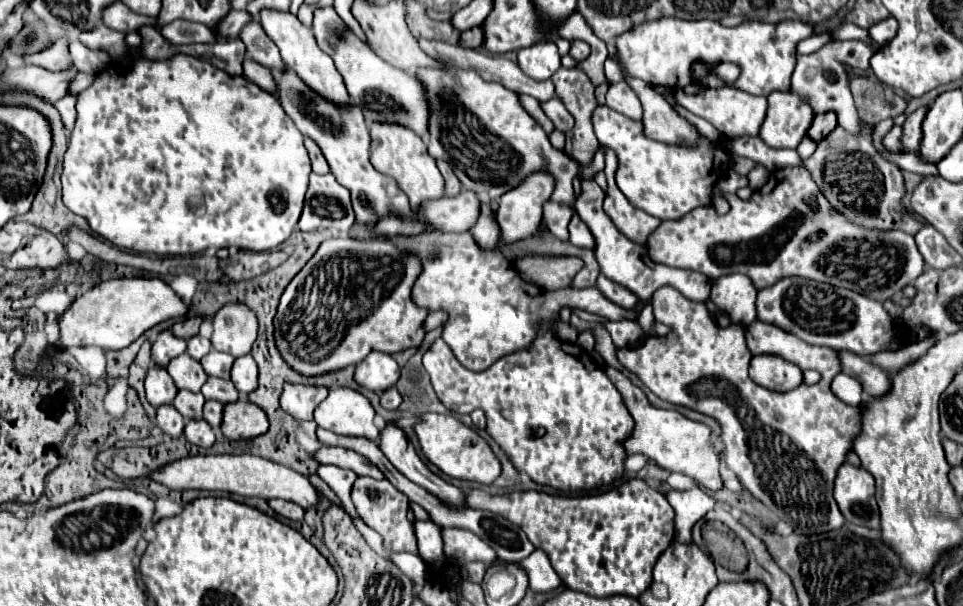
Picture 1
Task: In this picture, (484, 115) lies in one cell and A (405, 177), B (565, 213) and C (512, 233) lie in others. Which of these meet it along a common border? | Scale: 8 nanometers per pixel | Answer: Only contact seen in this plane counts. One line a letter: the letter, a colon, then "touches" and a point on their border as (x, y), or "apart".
A: touches (428, 151)
B: touches (560, 204)
C: touches (530, 173)

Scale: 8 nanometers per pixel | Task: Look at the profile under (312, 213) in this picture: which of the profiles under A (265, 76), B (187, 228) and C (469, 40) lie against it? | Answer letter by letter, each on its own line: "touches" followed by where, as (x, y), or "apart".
A: apart
B: touches (307, 182)
C: apart

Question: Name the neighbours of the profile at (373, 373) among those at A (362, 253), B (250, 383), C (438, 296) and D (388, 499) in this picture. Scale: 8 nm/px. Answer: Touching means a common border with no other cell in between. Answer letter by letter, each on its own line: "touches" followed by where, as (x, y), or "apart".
A: touches (372, 351)
B: apart
C: apart
D: apart

